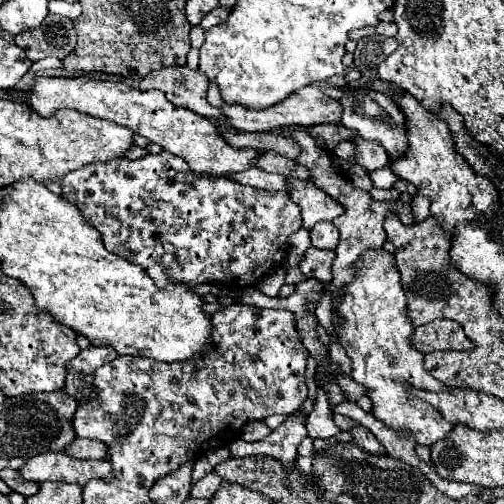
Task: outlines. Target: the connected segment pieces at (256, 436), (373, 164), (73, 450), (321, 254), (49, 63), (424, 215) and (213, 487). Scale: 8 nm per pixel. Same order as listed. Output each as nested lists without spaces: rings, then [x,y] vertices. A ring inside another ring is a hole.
[[[250,421],[250,425],[246,425],[246,427],[242,429],[242,439],[244,439],[244,441],[250,441],[250,443],[262,441],[264,437],[270,435],[270,431],[272,431],[272,429],[270,429],[264,421]]]
[[[358,135],[354,137],[354,141],[356,141],[356,155],[354,155],[354,159],[356,159],[356,163],[360,167],[366,169],[366,173],[382,169],[388,163],[386,151],[380,145],[374,145],[370,141],[362,141]]]
[[[74,439],[74,445],[70,445],[70,449],[66,449],[68,455],[76,457],[76,459],[106,459],[110,455],[110,449],[96,439]]]
[[[310,247],[304,253],[304,259],[300,263],[300,271],[302,271],[302,275],[314,277],[314,279],[322,281],[324,285],[328,285],[332,281],[332,271],[330,269],[332,269],[332,261],[334,259],[336,259],[334,251]]]
[[[46,57],[44,59],[41,59],[35,63],[30,68],[31,72],[37,72],[43,69],[47,69],[50,67],[54,68],[61,68],[62,67],[62,61],[55,57]]]
[[[416,195],[412,199],[412,215],[414,215],[414,221],[424,221],[430,217],[430,201],[426,201],[426,197],[422,195]]]
[[[212,471],[192,487],[190,495],[192,497],[212,497],[218,491],[218,485],[222,485],[222,477],[216,471]]]

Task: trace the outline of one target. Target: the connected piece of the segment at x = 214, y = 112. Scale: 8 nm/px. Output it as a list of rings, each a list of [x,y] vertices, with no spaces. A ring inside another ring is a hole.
[[[166,67],[166,69],[152,71],[140,83],[140,91],[158,89],[166,95],[166,99],[170,103],[212,119],[224,131],[240,133],[240,129],[232,127],[220,109],[212,107],[206,101],[206,87],[208,87],[206,77],[202,77],[202,73],[198,73],[198,71],[190,71],[188,67],[184,67],[184,69]]]

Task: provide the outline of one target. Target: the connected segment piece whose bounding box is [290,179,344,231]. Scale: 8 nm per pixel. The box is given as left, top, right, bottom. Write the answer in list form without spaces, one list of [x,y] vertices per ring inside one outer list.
[[[290,179],[290,197],[302,209],[302,229],[310,231],[320,221],[334,221],[344,213],[344,207],[318,189],[312,181]]]

